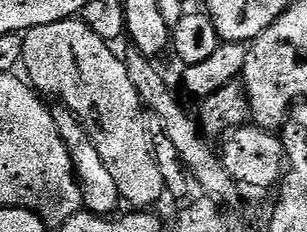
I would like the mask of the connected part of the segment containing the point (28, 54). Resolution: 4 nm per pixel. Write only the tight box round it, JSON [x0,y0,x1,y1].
[23,18,166,210]

